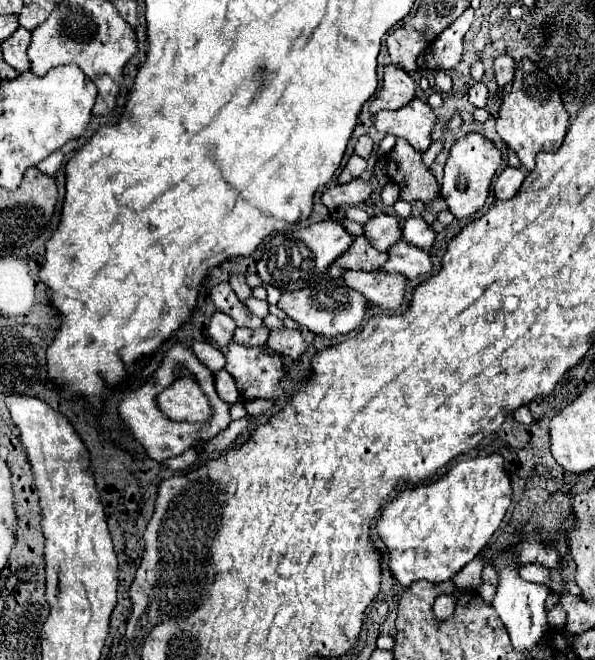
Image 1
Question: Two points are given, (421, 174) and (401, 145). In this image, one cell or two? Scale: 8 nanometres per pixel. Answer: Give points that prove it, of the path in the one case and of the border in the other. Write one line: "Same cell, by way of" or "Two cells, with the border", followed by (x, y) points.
Same cell, by way of (407, 164)

